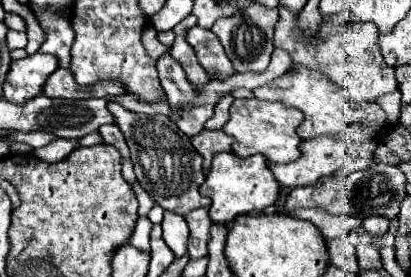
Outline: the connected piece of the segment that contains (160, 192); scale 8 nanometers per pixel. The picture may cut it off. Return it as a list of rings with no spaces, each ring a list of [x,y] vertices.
[[[108,102],[108,110],[112,112],[116,126],[122,130],[128,142],[130,160],[134,162],[134,172],[140,186],[154,198],[158,206],[180,216],[188,214],[194,208],[210,206],[210,198],[200,196],[198,192],[200,184],[204,182],[202,156],[194,150],[190,138],[178,130],[174,118],[162,114],[156,116],[136,114],[126,110],[118,102]]]

